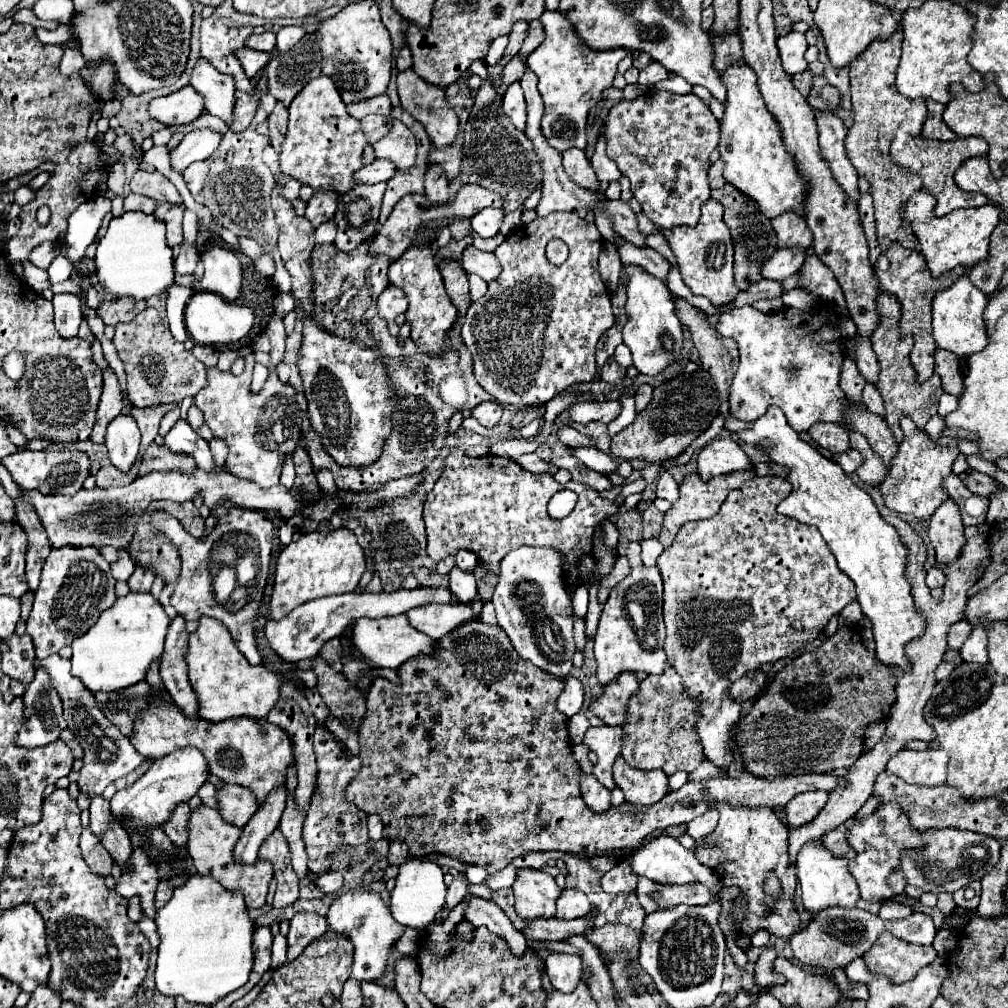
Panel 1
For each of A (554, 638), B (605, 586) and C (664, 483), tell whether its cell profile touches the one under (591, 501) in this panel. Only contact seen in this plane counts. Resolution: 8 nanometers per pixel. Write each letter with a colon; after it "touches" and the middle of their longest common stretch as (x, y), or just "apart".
A: touches (537, 546)
B: touches (610, 571)
C: apart

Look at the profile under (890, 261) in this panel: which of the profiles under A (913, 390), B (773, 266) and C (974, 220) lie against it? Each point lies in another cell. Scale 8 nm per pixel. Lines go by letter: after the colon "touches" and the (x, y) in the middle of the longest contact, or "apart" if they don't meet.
A: touches (911, 337)
B: apart
C: touches (942, 273)

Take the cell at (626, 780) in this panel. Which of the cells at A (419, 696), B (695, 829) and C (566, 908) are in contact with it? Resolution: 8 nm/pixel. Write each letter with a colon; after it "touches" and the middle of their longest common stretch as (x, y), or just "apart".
A: touches (648, 804)
B: apart
C: apart

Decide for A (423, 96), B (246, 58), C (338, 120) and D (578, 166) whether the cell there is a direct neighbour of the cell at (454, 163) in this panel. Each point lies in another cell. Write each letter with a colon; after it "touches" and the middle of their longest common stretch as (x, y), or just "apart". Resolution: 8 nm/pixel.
A: touches (444, 147)
B: apart
C: apart
D: apart

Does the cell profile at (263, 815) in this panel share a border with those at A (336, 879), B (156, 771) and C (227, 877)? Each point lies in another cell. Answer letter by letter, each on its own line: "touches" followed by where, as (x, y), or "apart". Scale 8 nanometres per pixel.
A: apart
B: apart
C: touches (233, 850)

